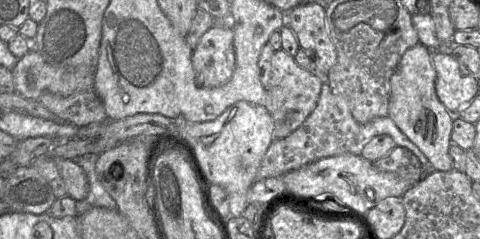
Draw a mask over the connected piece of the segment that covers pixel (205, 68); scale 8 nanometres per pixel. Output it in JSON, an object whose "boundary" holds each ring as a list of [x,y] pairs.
{"boundary":[[[211,27],[199,40],[192,55],[196,83],[214,88],[228,83],[235,70],[234,31]]]}

